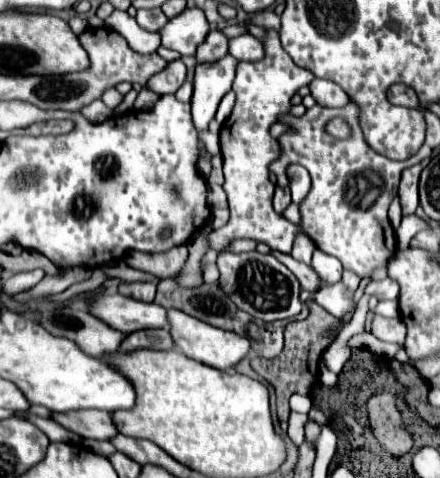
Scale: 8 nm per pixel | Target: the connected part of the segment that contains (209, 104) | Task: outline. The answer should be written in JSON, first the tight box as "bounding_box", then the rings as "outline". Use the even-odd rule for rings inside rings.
{"bounding_box":[191,55,239,131],"outline":[[[225,55],[221,61],[215,61],[213,65],[197,65],[191,111],[193,123],[199,131],[209,127],[209,121],[215,117],[219,101],[225,93],[231,91],[237,63],[239,61],[233,55]]]}

